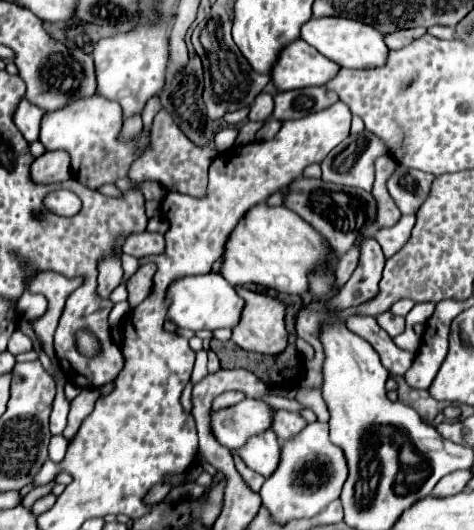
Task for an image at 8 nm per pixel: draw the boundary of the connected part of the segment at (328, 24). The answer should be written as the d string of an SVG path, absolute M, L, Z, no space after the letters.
M312 17L302 25L300 39L318 49L318 53L322 53L326 59L334 61L340 67L350 67L350 69L378 67L386 61L388 55L388 47L384 45L384 37L380 31L374 31L374 27L362 21L346 17L322 17L322 19Z

